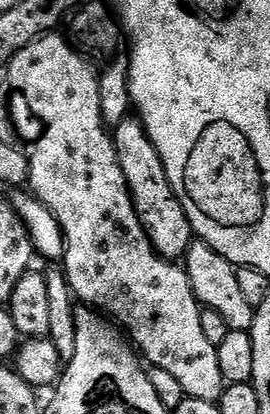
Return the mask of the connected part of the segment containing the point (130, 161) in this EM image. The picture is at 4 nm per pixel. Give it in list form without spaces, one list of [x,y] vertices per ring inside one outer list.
[[[141,120],[122,121],[113,126],[112,136],[114,150],[120,163],[120,171],[124,171],[124,179],[130,189],[130,197],[134,200],[134,210],[140,223],[146,228],[146,234],[152,247],[167,261],[177,262],[179,259],[185,258],[186,248],[190,246],[192,240],[188,215],[184,211],[176,191],[172,191],[172,183],[168,183],[164,163]]]

